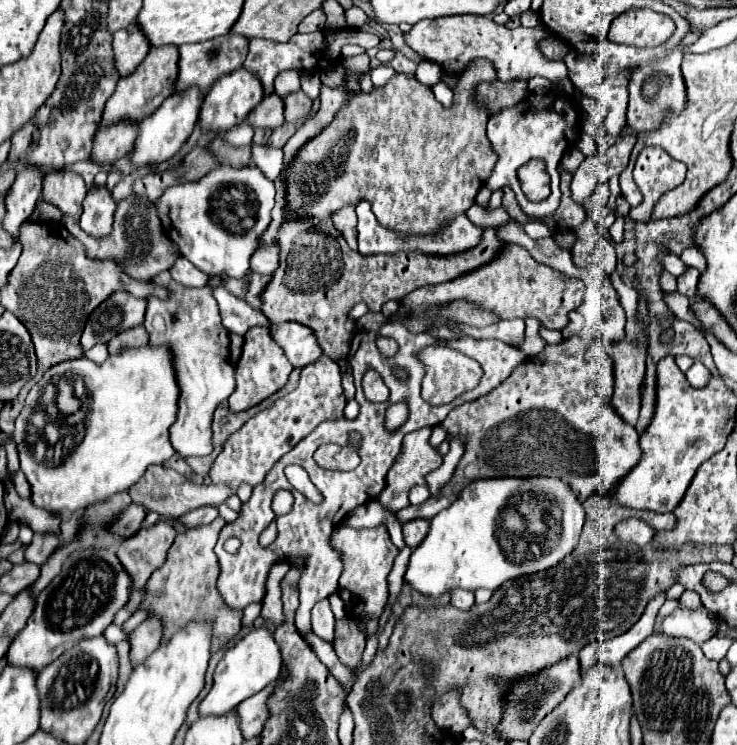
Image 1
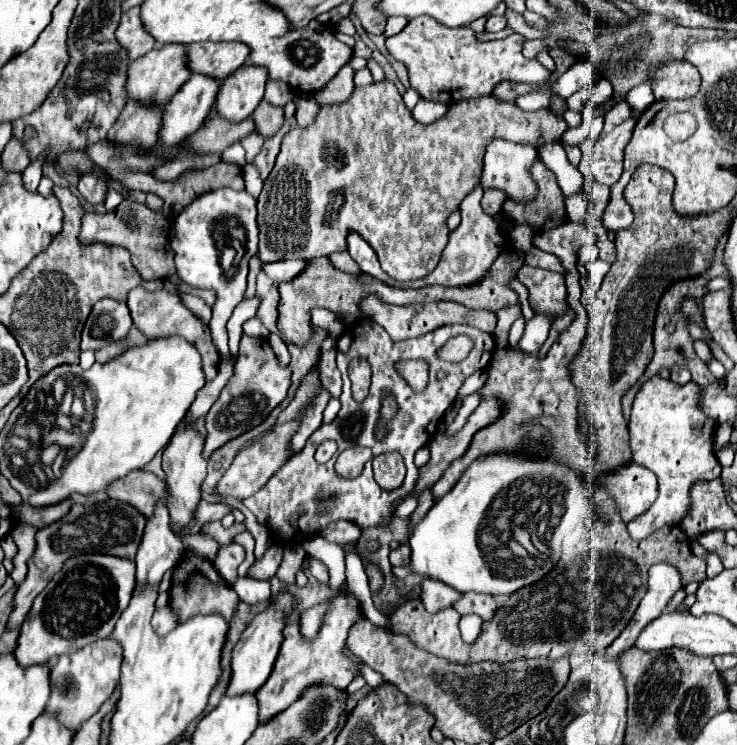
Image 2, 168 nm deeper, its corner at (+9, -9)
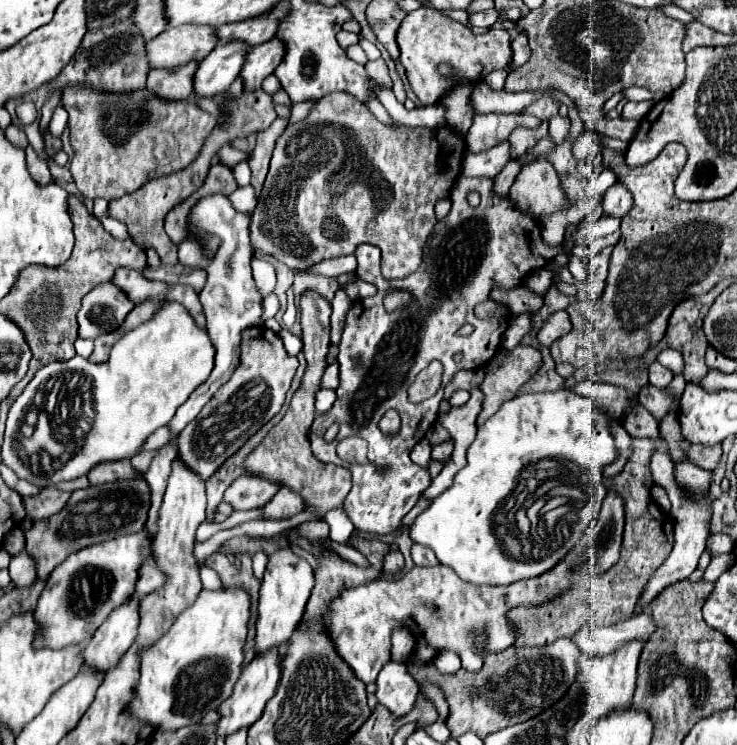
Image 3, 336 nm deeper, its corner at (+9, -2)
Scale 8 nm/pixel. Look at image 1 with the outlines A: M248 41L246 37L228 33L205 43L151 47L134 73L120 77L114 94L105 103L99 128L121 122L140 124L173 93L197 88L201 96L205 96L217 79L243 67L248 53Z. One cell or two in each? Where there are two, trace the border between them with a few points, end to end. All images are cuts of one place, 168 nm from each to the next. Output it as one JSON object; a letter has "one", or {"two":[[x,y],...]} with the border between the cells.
{"A":{"two":[[179,46],[177,75],[172,85],[173,92]]}}

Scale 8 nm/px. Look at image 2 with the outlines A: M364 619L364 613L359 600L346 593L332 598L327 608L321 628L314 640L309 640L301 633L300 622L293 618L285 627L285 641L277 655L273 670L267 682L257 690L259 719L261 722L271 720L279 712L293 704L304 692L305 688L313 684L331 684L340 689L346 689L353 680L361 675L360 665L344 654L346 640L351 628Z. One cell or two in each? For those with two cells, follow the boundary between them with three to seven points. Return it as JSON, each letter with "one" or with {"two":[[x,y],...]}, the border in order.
{"A":"one"}

